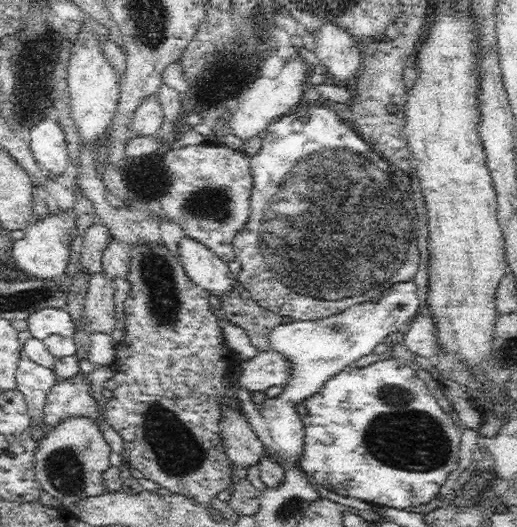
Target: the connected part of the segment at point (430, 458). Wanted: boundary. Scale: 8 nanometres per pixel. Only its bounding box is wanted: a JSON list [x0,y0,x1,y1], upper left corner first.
[300,353,461,510]

